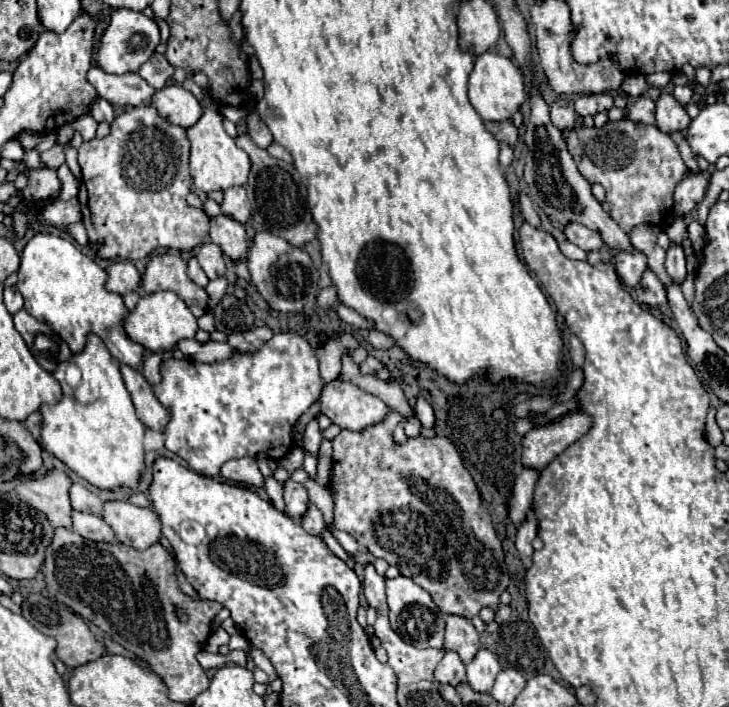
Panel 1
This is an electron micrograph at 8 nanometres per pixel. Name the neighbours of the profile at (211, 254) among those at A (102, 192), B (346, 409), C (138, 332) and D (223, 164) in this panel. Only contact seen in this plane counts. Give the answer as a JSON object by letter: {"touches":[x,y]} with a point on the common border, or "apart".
{"A":{"touches":[200,244]},"B":"apart","C":"apart","D":"apart"}

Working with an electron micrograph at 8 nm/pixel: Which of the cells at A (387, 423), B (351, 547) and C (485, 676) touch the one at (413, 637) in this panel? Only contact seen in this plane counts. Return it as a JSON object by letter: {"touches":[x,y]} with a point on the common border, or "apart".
{"A":{"touches":[426,591]},"B":"apart","C":"apart"}

